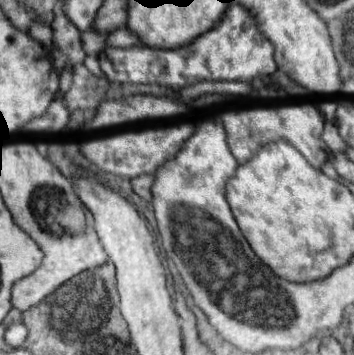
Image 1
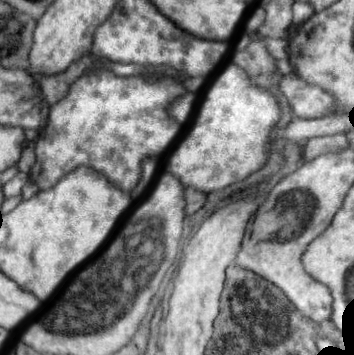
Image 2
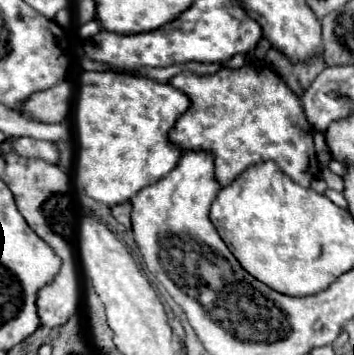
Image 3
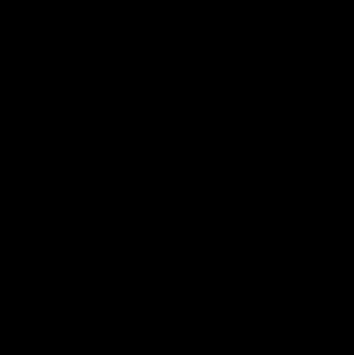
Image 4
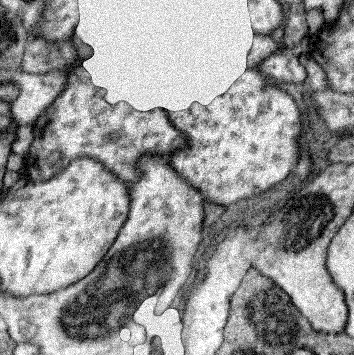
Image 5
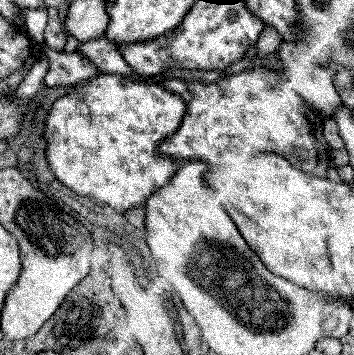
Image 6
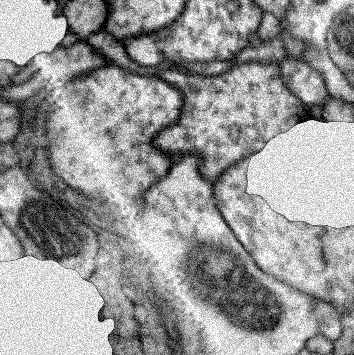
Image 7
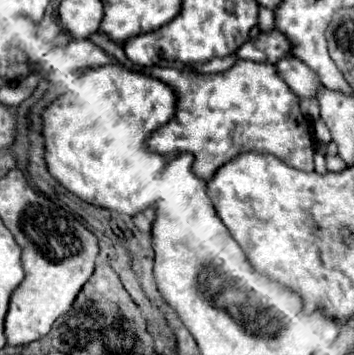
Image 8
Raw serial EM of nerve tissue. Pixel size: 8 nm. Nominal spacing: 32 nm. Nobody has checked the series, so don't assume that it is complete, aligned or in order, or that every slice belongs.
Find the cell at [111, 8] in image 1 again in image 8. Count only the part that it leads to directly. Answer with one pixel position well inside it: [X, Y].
[81, 12]

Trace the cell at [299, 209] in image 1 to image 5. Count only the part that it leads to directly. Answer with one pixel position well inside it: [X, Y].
[50, 234]

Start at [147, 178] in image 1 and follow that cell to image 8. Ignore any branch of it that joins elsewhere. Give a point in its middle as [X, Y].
[144, 221]

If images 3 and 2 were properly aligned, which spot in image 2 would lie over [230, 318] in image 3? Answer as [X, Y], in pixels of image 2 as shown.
[105, 311]

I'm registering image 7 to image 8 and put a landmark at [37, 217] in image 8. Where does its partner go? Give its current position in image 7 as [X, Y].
[35, 215]

